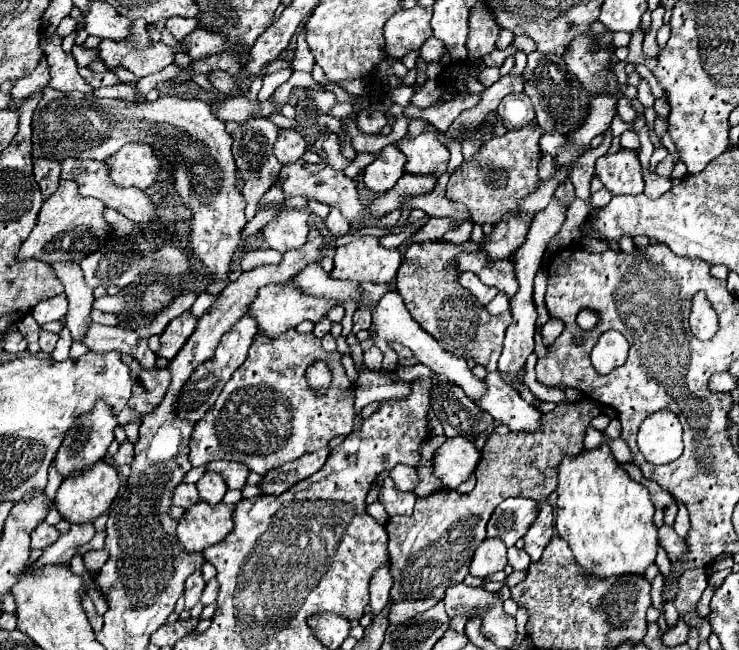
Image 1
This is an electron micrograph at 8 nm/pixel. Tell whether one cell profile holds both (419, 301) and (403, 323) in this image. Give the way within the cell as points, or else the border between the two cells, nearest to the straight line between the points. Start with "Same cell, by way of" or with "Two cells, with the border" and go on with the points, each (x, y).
Two cells, with the border (396, 289), (399, 291), (413, 320), (416, 320), (423, 330), (434, 336), (439, 341), (439, 344), (442, 344), (443, 348), (450, 352)

